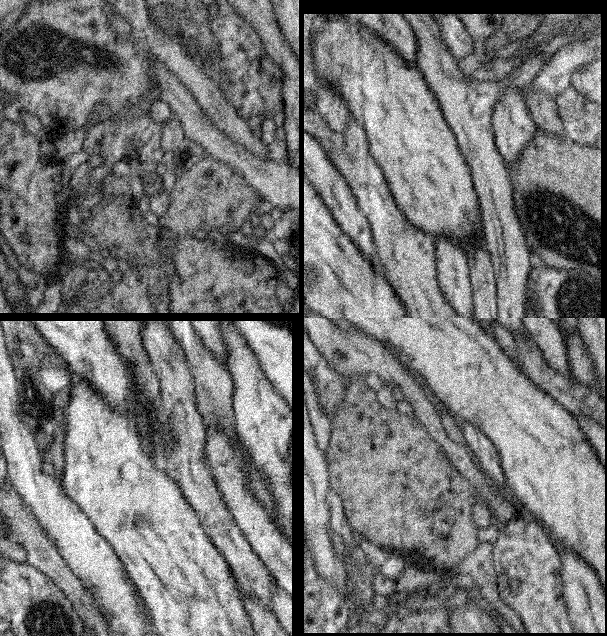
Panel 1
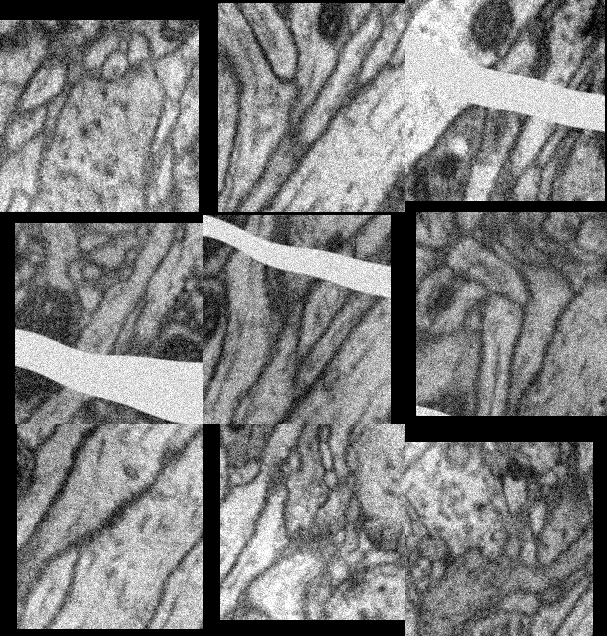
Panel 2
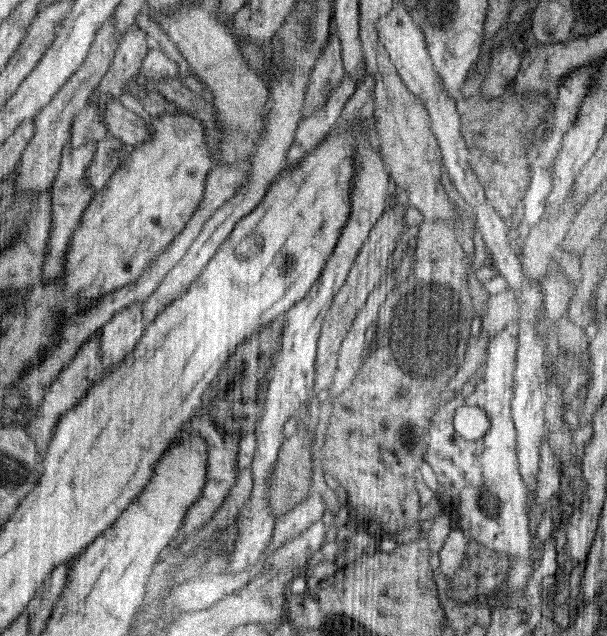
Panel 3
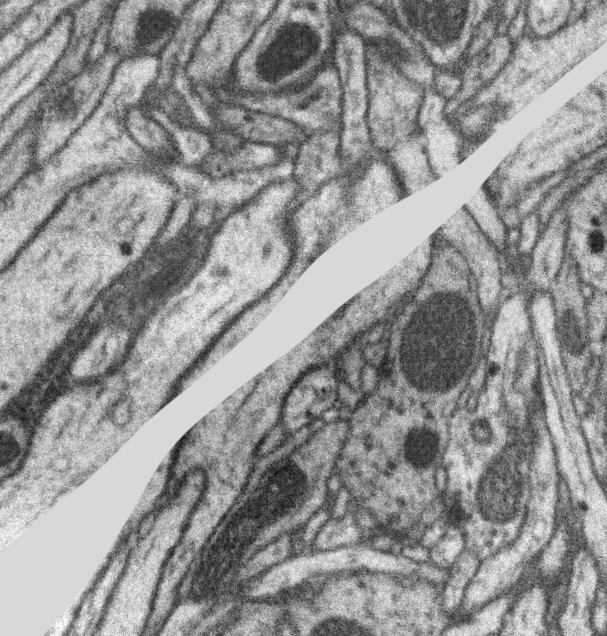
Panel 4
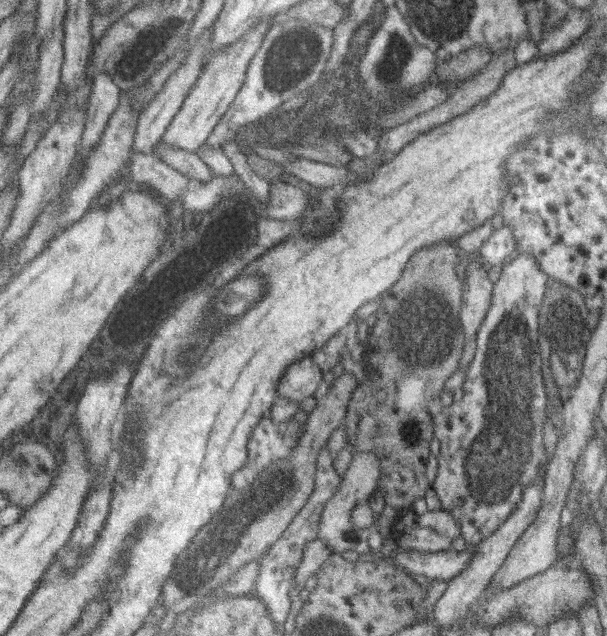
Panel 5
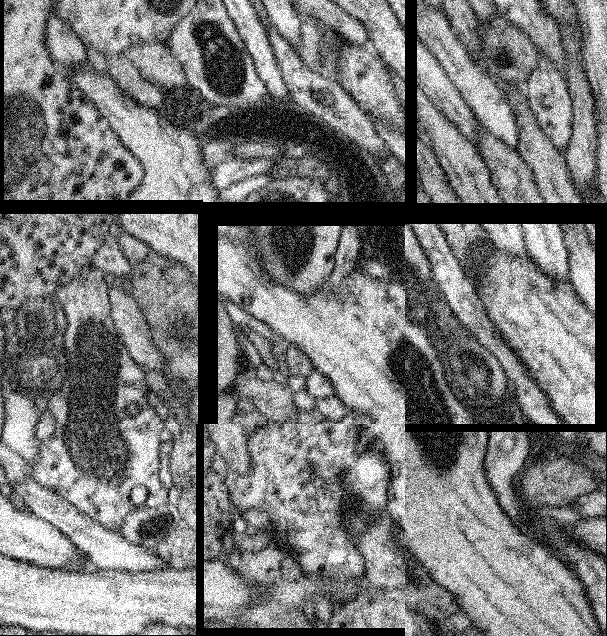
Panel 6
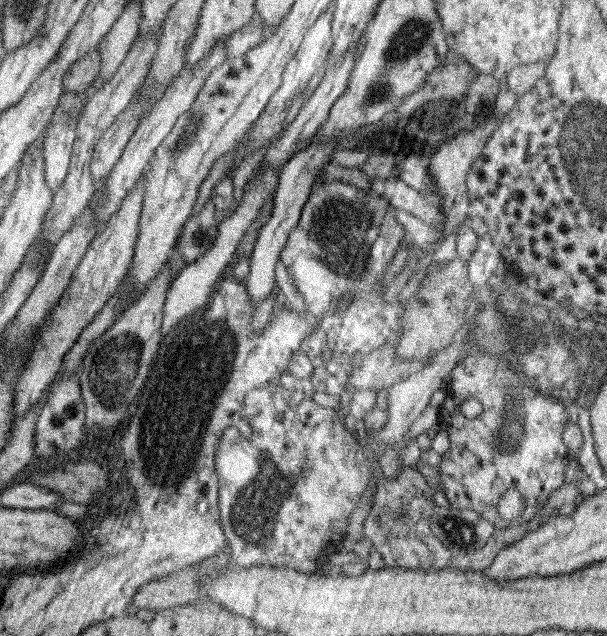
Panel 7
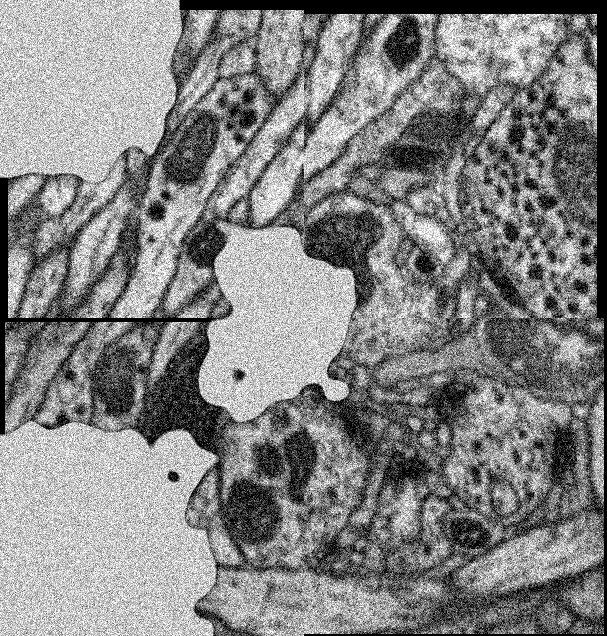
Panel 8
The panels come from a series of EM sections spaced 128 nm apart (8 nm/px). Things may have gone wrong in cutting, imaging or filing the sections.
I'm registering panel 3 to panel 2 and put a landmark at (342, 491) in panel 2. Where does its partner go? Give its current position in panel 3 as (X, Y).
(331, 484)

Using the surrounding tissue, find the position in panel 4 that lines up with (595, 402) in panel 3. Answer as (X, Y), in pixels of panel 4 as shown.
(602, 409)

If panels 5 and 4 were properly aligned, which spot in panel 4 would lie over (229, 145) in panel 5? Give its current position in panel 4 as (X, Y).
(218, 134)

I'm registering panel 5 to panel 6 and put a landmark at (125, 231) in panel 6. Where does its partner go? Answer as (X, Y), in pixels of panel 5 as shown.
(477, 229)

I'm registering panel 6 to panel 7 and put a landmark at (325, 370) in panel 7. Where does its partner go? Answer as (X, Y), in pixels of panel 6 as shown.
(296, 383)

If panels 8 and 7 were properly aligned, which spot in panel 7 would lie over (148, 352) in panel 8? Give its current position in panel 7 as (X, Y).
(144, 348)

